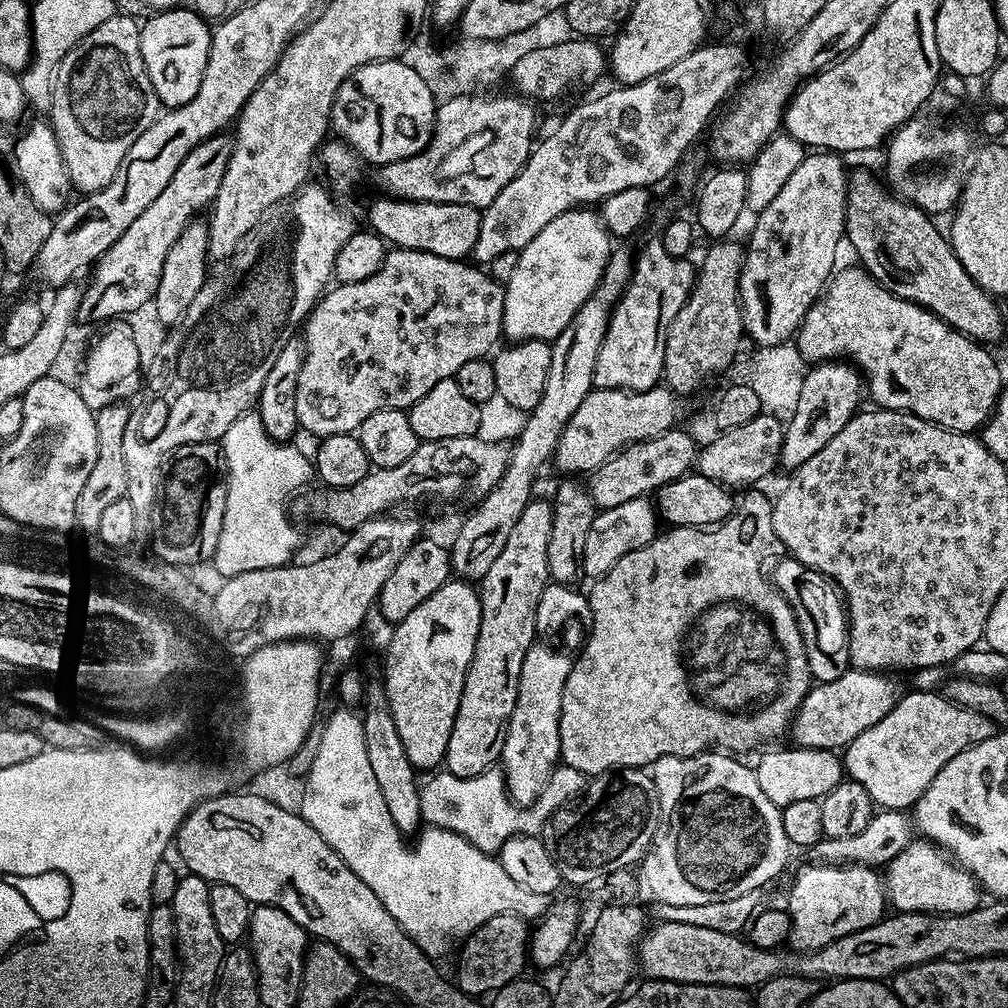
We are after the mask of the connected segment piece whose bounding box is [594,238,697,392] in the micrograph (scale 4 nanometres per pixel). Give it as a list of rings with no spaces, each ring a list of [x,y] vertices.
[[[660,238],[646,241],[640,252],[638,248],[632,265],[632,277],[612,310],[602,350],[598,350],[598,362],[594,366],[595,387],[641,392],[661,383],[670,322],[674,322],[674,314],[682,310],[696,283],[697,269],[690,261],[669,254]]]

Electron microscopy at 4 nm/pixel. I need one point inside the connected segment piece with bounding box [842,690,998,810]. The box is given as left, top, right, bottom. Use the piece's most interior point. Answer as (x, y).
(895, 760)

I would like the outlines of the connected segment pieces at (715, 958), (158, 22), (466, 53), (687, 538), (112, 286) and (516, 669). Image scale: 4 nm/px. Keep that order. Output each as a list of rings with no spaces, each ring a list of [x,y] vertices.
[[[670,921],[657,923],[652,929],[639,945],[638,960],[643,971],[645,968],[647,975],[657,980],[673,980],[675,984],[718,984],[726,988],[752,990],[781,971],[775,951],[755,948],[751,940],[736,934]]]
[[[176,6],[171,10],[157,11],[149,15],[152,17],[148,21],[143,21],[140,30],[144,69],[165,109],[182,106],[198,94],[212,41],[209,25],[195,11],[185,8]]]
[[[563,9],[550,11],[545,17],[538,18],[533,26],[519,31],[517,35],[508,35],[503,41],[468,37],[461,39],[452,60],[451,70],[442,72],[442,58],[434,47],[426,46],[430,42],[430,36],[426,32],[422,30],[408,41],[399,60],[426,82],[437,105],[445,104],[452,98],[477,95],[489,89],[486,87],[498,83],[503,77],[505,79],[511,73],[512,68],[518,64],[519,59],[530,54],[531,51],[558,46],[559,43],[572,40],[575,35]]]
[[[748,490],[748,491],[745,491],[745,492],[744,492],[744,493],[743,493],[743,496],[744,496],[744,495],[745,495],[745,496],[744,496],[744,501],[742,501],[742,502],[741,502],[741,504],[740,504],[740,501],[739,501],[739,503],[737,503],[737,504],[736,504],[736,505],[735,505],[735,508],[734,508],[734,511],[733,511],[733,513],[732,513],[732,515],[731,515],[731,516],[729,516],[729,517],[728,517],[728,519],[727,519],[727,520],[725,520],[725,521],[724,521],[724,523],[722,523],[722,524],[718,524],[718,525],[715,525],[715,526],[712,526],[712,527],[709,527],[709,528],[707,528],[707,527],[704,527],[704,526],[701,526],[701,527],[698,527],[698,528],[678,528],[678,527],[675,527],[675,526],[672,526],[672,527],[669,527],[669,528],[668,528],[668,529],[667,529],[667,530],[668,530],[668,531],[669,531],[669,532],[665,532],[665,530],[664,530],[664,531],[661,531],[661,532],[660,532],[660,533],[659,533],[659,535],[657,535],[657,536],[656,536],[656,538],[655,538],[655,539],[654,539],[654,540],[652,540],[652,541],[651,541],[651,542],[649,542],[649,544],[648,544],[648,545],[646,545],[646,546],[642,546],[642,547],[641,547],[641,548],[640,548],[640,549],[636,549],[636,550],[634,550],[634,551],[633,551],[633,552],[632,552],[632,553],[628,553],[628,554],[626,554],[626,555],[625,555],[625,556],[624,556],[624,557],[622,557],[622,558],[619,558],[619,559],[618,559],[618,562],[617,562],[617,564],[616,564],[616,565],[614,565],[614,566],[613,566],[613,568],[612,568],[612,569],[611,569],[611,570],[609,570],[609,572],[608,572],[608,573],[606,573],[606,574],[605,574],[605,575],[604,575],[604,576],[602,576],[602,577],[600,577],[600,578],[599,578],[599,579],[597,579],[597,580],[596,580],[596,581],[595,581],[595,583],[593,583],[593,584],[592,584],[592,585],[594,585],[594,586],[593,586],[593,588],[592,588],[592,592],[591,592],[591,591],[589,591],[589,592],[588,592],[588,593],[587,593],[587,598],[588,598],[588,605],[590,605],[590,607],[592,607],[592,615],[591,615],[591,617],[590,617],[590,625],[591,625],[591,624],[592,624],[592,633],[590,633],[590,634],[589,634],[589,636],[588,636],[588,641],[586,641],[586,642],[585,642],[585,644],[584,644],[584,649],[582,649],[582,650],[581,650],[581,652],[580,652],[580,657],[579,657],[579,656],[578,656],[578,655],[577,655],[577,656],[576,656],[576,657],[575,657],[575,659],[573,659],[573,661],[572,661],[572,669],[571,669],[571,670],[570,670],[570,674],[569,674],[569,675],[568,675],[568,677],[567,677],[567,678],[566,678],[566,686],[565,686],[565,687],[564,687],[564,689],[563,689],[563,690],[562,690],[562,710],[561,710],[561,711],[560,711],[560,759],[561,759],[561,761],[563,761],[563,763],[564,763],[564,764],[565,764],[565,765],[568,765],[568,766],[570,766],[570,767],[573,767],[573,768],[574,768],[574,770],[578,770],[578,771],[580,771],[580,772],[582,772],[582,773],[584,773],[584,774],[585,774],[585,776],[586,776],[586,777],[588,777],[588,778],[595,778],[595,777],[597,777],[597,776],[602,776],[602,775],[604,775],[604,773],[605,773],[605,772],[611,772],[611,771],[613,771],[613,770],[619,770],[619,769],[622,769],[622,768],[639,768],[639,769],[643,769],[643,768],[644,768],[644,767],[645,767],[645,766],[651,766],[651,764],[652,764],[652,763],[654,763],[654,762],[655,762],[655,760],[657,760],[657,759],[658,759],[658,758],[662,758],[662,757],[663,757],[663,756],[696,756],[696,755],[698,755],[698,753],[699,753],[699,752],[707,752],[707,751],[709,751],[709,750],[712,750],[712,749],[715,749],[715,748],[717,748],[717,749],[720,749],[720,750],[727,750],[727,751],[728,751],[728,752],[729,752],[729,753],[732,753],[732,754],[741,754],[741,753],[740,753],[740,752],[748,752],[748,751],[750,751],[750,750],[751,750],[751,748],[756,748],[756,747],[757,747],[757,748],[756,748],[756,749],[759,749],[759,748],[760,748],[760,747],[761,747],[761,746],[764,746],[764,745],[760,745],[760,746],[759,746],[759,744],[764,744],[764,743],[766,743],[766,742],[767,742],[767,740],[776,740],[776,739],[778,739],[778,738],[779,738],[779,736],[780,736],[780,735],[782,735],[782,734],[783,734],[783,732],[784,732],[784,735],[785,735],[785,733],[787,733],[787,732],[788,732],[788,731],[789,731],[789,728],[790,728],[790,725],[791,725],[791,722],[792,722],[792,717],[793,717],[793,716],[795,716],[795,714],[796,714],[796,711],[797,711],[797,710],[799,710],[799,708],[800,708],[800,704],[801,704],[801,703],[802,703],[802,701],[803,701],[803,700],[804,700],[804,699],[805,699],[805,698],[806,698],[806,694],[807,694],[807,693],[808,693],[808,690],[809,690],[809,688],[811,688],[811,687],[812,687],[812,685],[813,685],[813,683],[814,683],[814,677],[813,677],[813,674],[812,674],[812,671],[811,671],[811,670],[810,670],[810,666],[809,666],[809,665],[808,665],[808,659],[807,659],[807,658],[806,658],[806,646],[805,646],[805,645],[804,645],[804,643],[803,643],[803,642],[802,642],[802,634],[801,634],[801,633],[800,633],[800,627],[799,627],[799,626],[798,626],[798,622],[797,622],[797,621],[796,621],[796,615],[795,615],[795,614],[794,614],[794,610],[793,610],[793,609],[792,609],[792,608],[791,608],[791,607],[790,607],[790,606],[789,606],[789,604],[788,604],[788,603],[787,603],[787,602],[786,602],[786,598],[785,598],[785,597],[784,597],[784,595],[783,595],[783,594],[782,594],[782,593],[780,593],[780,592],[779,592],[779,590],[778,590],[778,589],[776,589],[776,586],[775,586],[775,584],[773,584],[773,583],[772,583],[772,581],[771,581],[771,579],[769,579],[769,577],[768,577],[768,576],[767,576],[767,575],[766,575],[766,568],[765,568],[765,572],[764,572],[764,559],[766,559],[766,558],[767,558],[767,556],[768,556],[768,551],[770,551],[770,550],[771,550],[771,548],[772,548],[772,547],[774,547],[774,546],[775,546],[775,547],[777,547],[777,544],[778,544],[778,541],[777,541],[777,538],[776,538],[776,531],[775,531],[775,530],[774,530],[774,526],[773,526],[773,525],[772,525],[772,506],[773,506],[773,501],[772,501],[772,500],[771,500],[771,499],[769,499],[769,500],[767,500],[767,498],[766,498],[766,497],[764,497],[764,496],[763,496],[763,494],[762,494],[762,493],[760,493],[760,492],[756,492],[756,491],[760,491],[760,490]]]
[[[217,134],[206,138],[186,158],[182,158],[182,166],[174,170],[174,178],[146,211],[138,214],[133,224],[126,229],[126,234],[106,250],[106,254],[96,261],[91,269],[89,287],[85,287],[80,301],[79,317],[92,320],[112,320],[129,316],[137,308],[153,299],[158,286],[158,278],[162,278],[162,262],[166,262],[166,254],[170,254],[170,246],[178,240],[178,234],[186,230],[186,226],[197,219],[200,211],[211,205],[218,194],[218,186],[222,182],[222,174],[226,174],[226,164],[230,162],[233,137],[228,134]]]
[[[547,499],[529,500],[510,538],[506,538],[506,546],[502,546],[502,554],[498,554],[484,579],[479,581],[481,628],[442,763],[458,778],[474,778],[500,760],[510,714],[514,714],[514,702],[518,698],[522,658],[526,658],[526,650],[530,650],[538,636],[538,598],[542,598],[542,590],[550,583],[546,548],[550,546],[551,526],[551,503]]]

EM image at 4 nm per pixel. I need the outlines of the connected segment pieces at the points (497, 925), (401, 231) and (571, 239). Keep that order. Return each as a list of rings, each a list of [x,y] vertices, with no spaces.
[[[495,916],[463,941],[455,980],[461,992],[484,998],[484,995],[496,993],[523,973],[520,971],[524,968],[524,943],[530,940],[529,929],[527,932],[524,924],[525,921],[518,916]]]
[[[383,199],[374,201],[368,208],[368,220],[372,223],[369,225],[377,236],[389,235],[388,219],[392,216],[391,243],[395,247],[422,250],[451,260],[471,257],[474,242],[478,242],[481,209],[472,208],[469,204],[435,204],[417,200]]]
[[[581,206],[572,208],[566,214],[558,214],[554,222],[542,226],[542,230],[534,234],[531,242],[520,249],[518,266],[514,266],[514,274],[510,274],[504,290],[503,335],[509,341],[556,340],[558,334],[562,334],[562,330],[570,326],[570,318],[578,314],[582,302],[586,302],[586,298],[590,298],[590,294],[598,286],[614,244],[608,229],[604,226],[603,219],[592,212],[595,211],[591,207]]]

